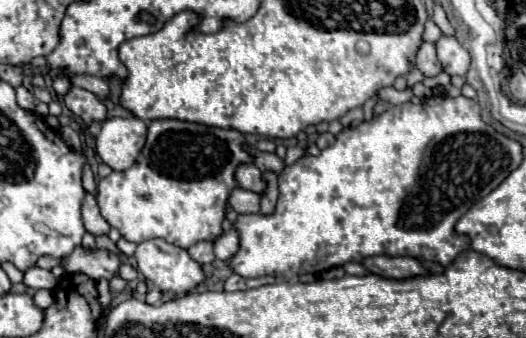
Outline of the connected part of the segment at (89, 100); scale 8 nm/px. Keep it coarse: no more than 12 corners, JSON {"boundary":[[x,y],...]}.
{"boundary":[[72,87],[66,107],[84,121],[102,123],[106,105],[90,91]]}

